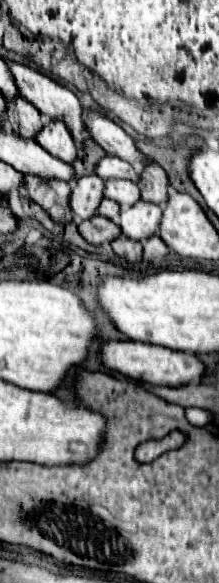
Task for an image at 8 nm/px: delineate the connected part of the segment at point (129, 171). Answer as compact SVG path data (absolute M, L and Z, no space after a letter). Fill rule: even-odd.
M111 154L103 156L103 158L97 162L95 174L97 174L99 178L105 178L105 180L107 180L107 178L127 178L127 180L137 182L137 172L135 172L135 168L133 168L129 162L121 160L119 156L111 156Z

